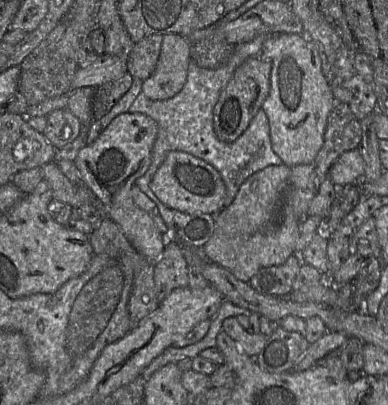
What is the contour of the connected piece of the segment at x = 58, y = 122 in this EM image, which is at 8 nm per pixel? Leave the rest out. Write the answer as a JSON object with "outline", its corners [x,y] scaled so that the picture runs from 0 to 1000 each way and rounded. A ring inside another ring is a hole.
{"outline":[[[175,267],[134,274],[119,296],[121,309],[108,331],[144,368],[188,351],[206,331],[209,304]]]}

